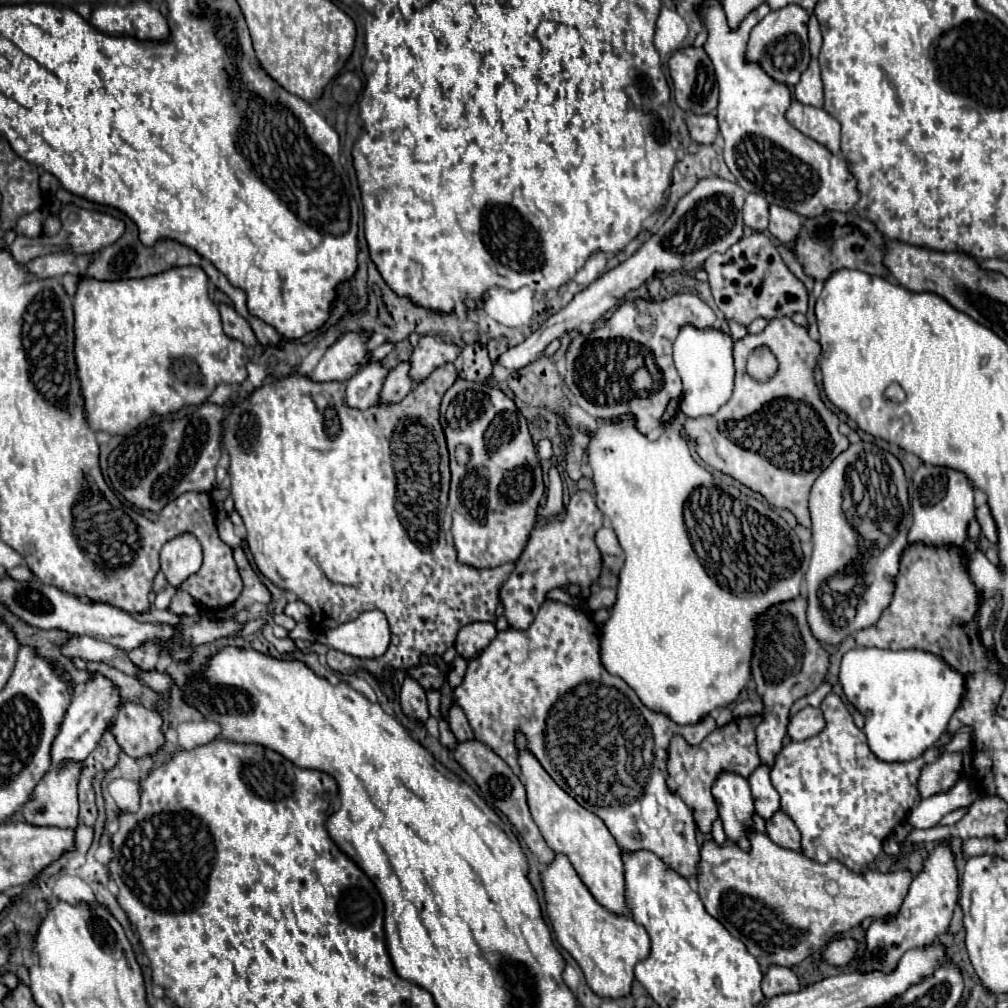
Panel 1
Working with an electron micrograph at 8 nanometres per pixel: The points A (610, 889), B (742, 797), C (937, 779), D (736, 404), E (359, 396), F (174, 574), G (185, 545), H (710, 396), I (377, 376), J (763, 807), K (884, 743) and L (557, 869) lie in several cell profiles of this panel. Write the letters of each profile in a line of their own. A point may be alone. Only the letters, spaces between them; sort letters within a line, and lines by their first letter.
A
B
C
D
E I
F G
H
J
K
L

